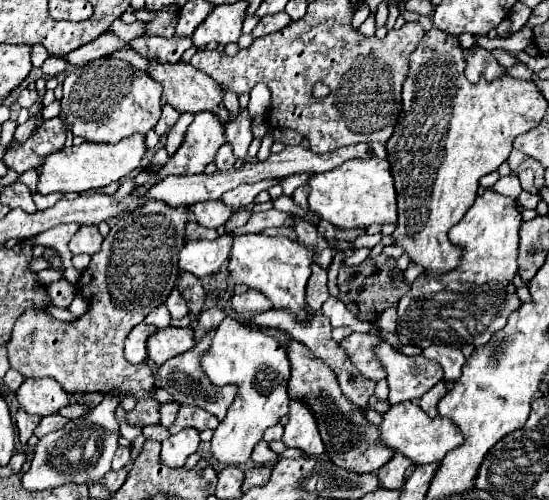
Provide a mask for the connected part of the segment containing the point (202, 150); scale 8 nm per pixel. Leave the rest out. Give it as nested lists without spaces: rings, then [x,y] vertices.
[[[200,111],[194,115],[192,125],[186,131],[182,147],[170,157],[170,161],[162,167],[158,177],[148,181],[136,193],[142,193],[152,183],[164,179],[166,175],[196,175],[202,173],[208,163],[214,161],[218,147],[224,143],[224,129],[218,117],[210,111]]]

